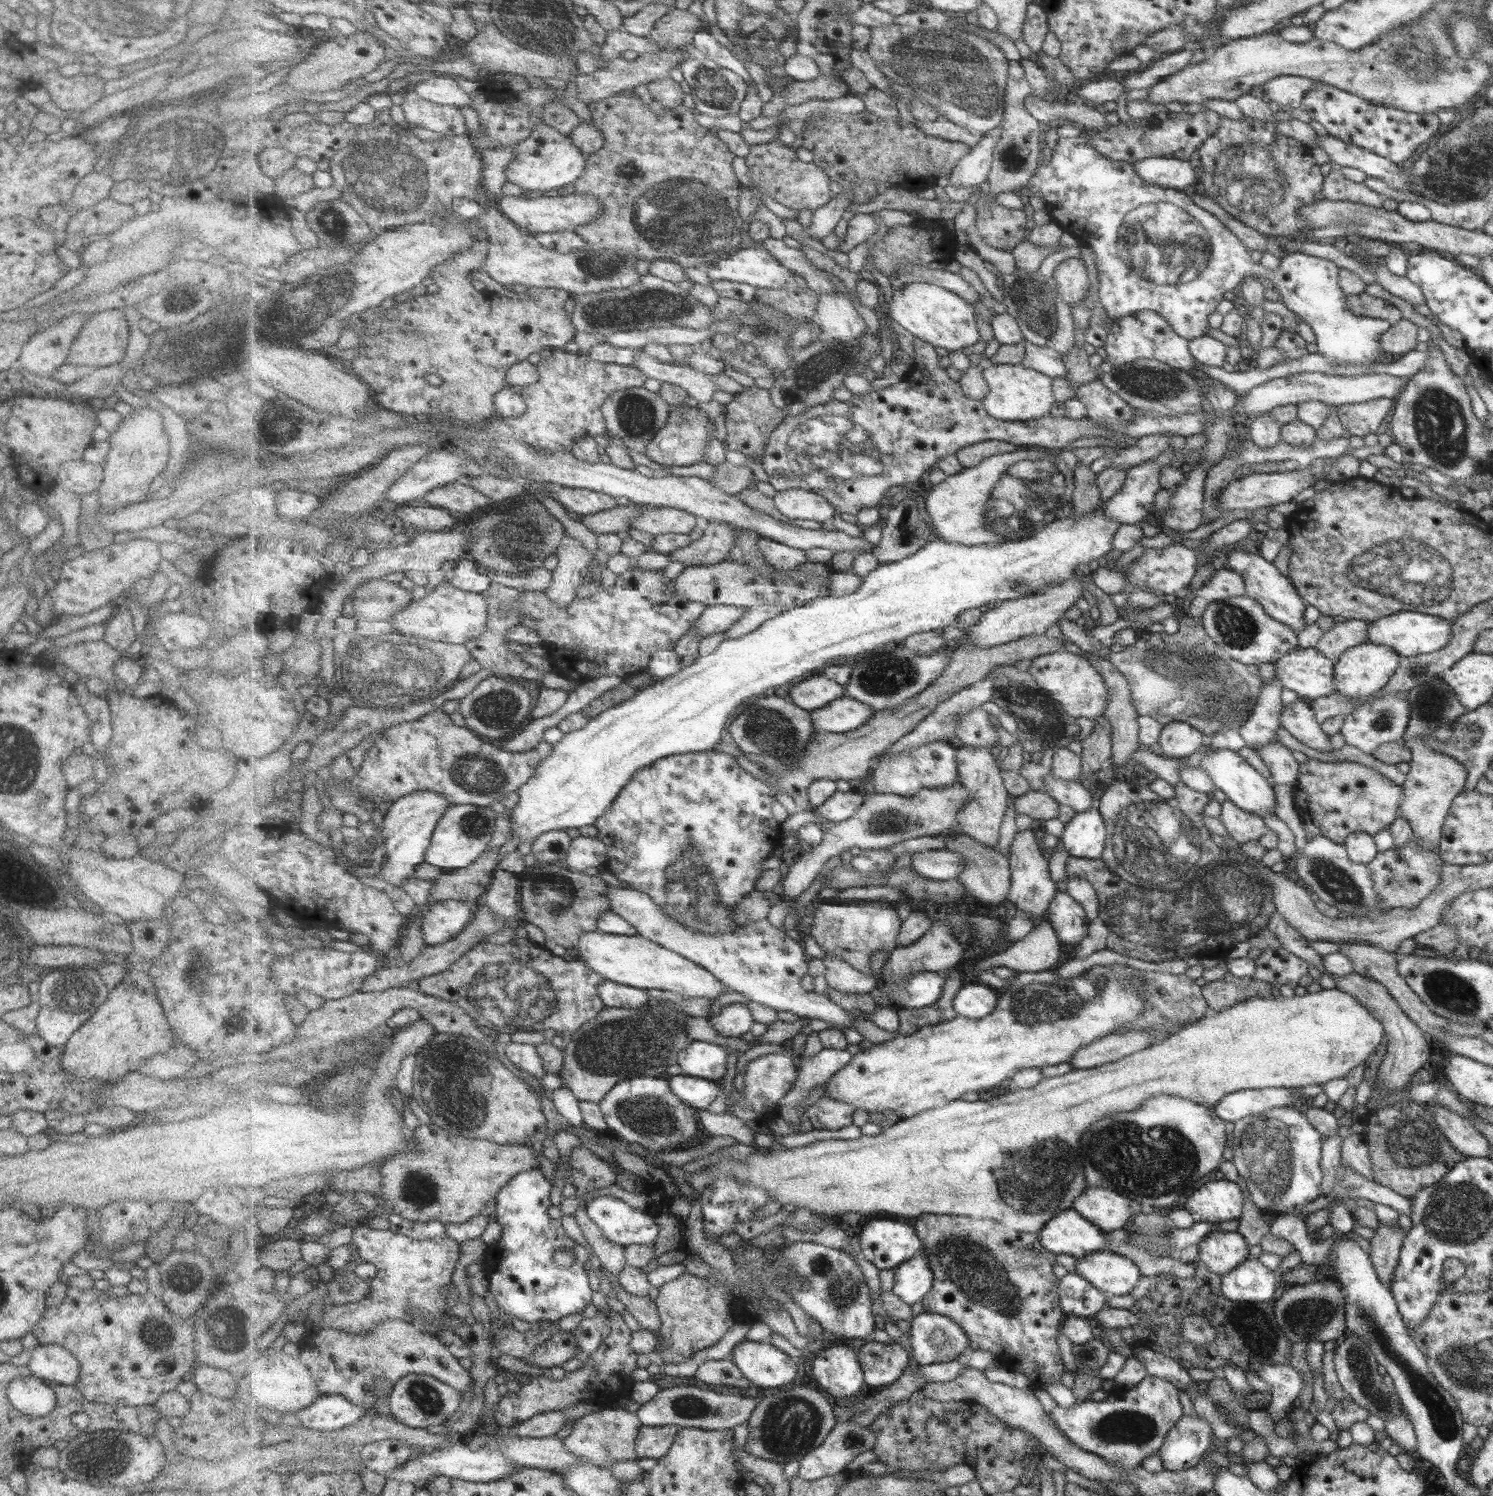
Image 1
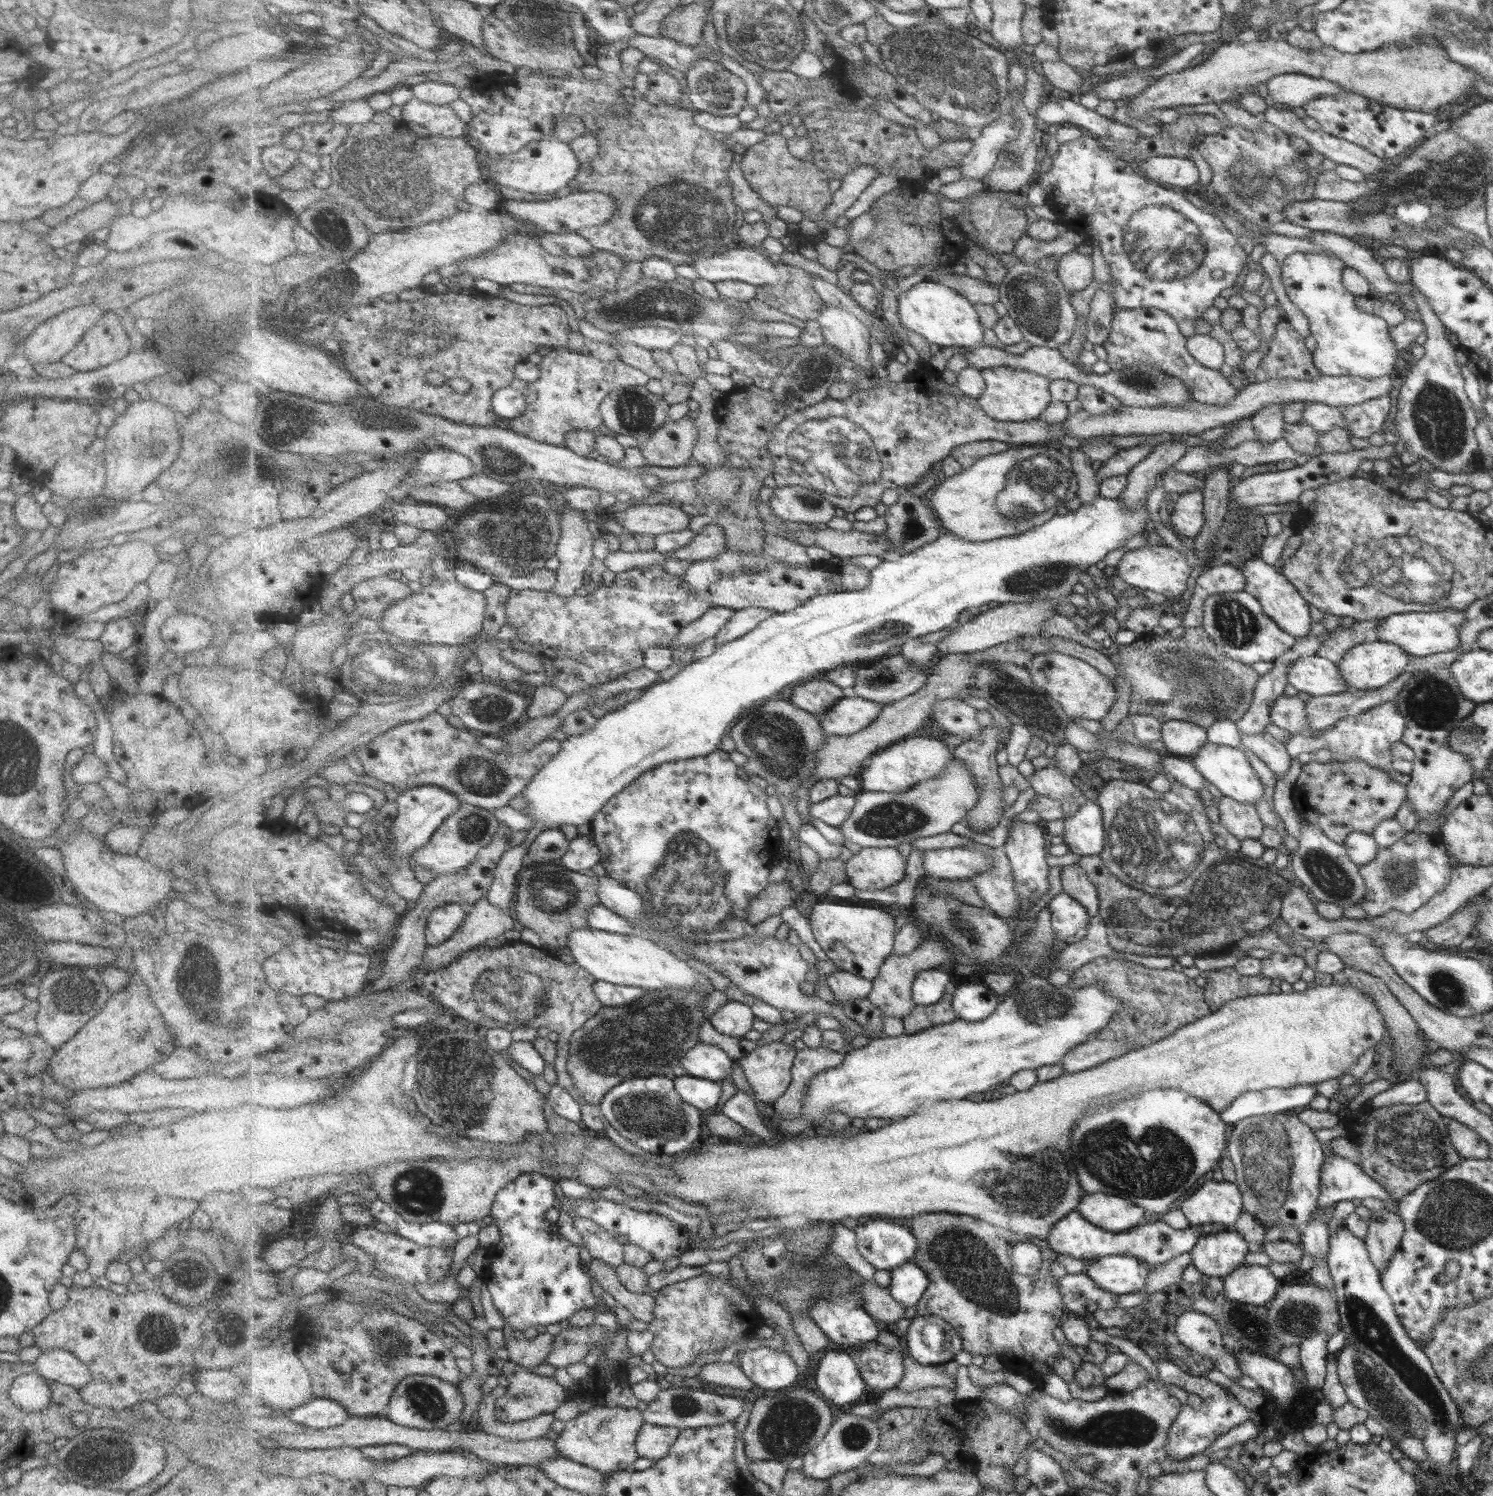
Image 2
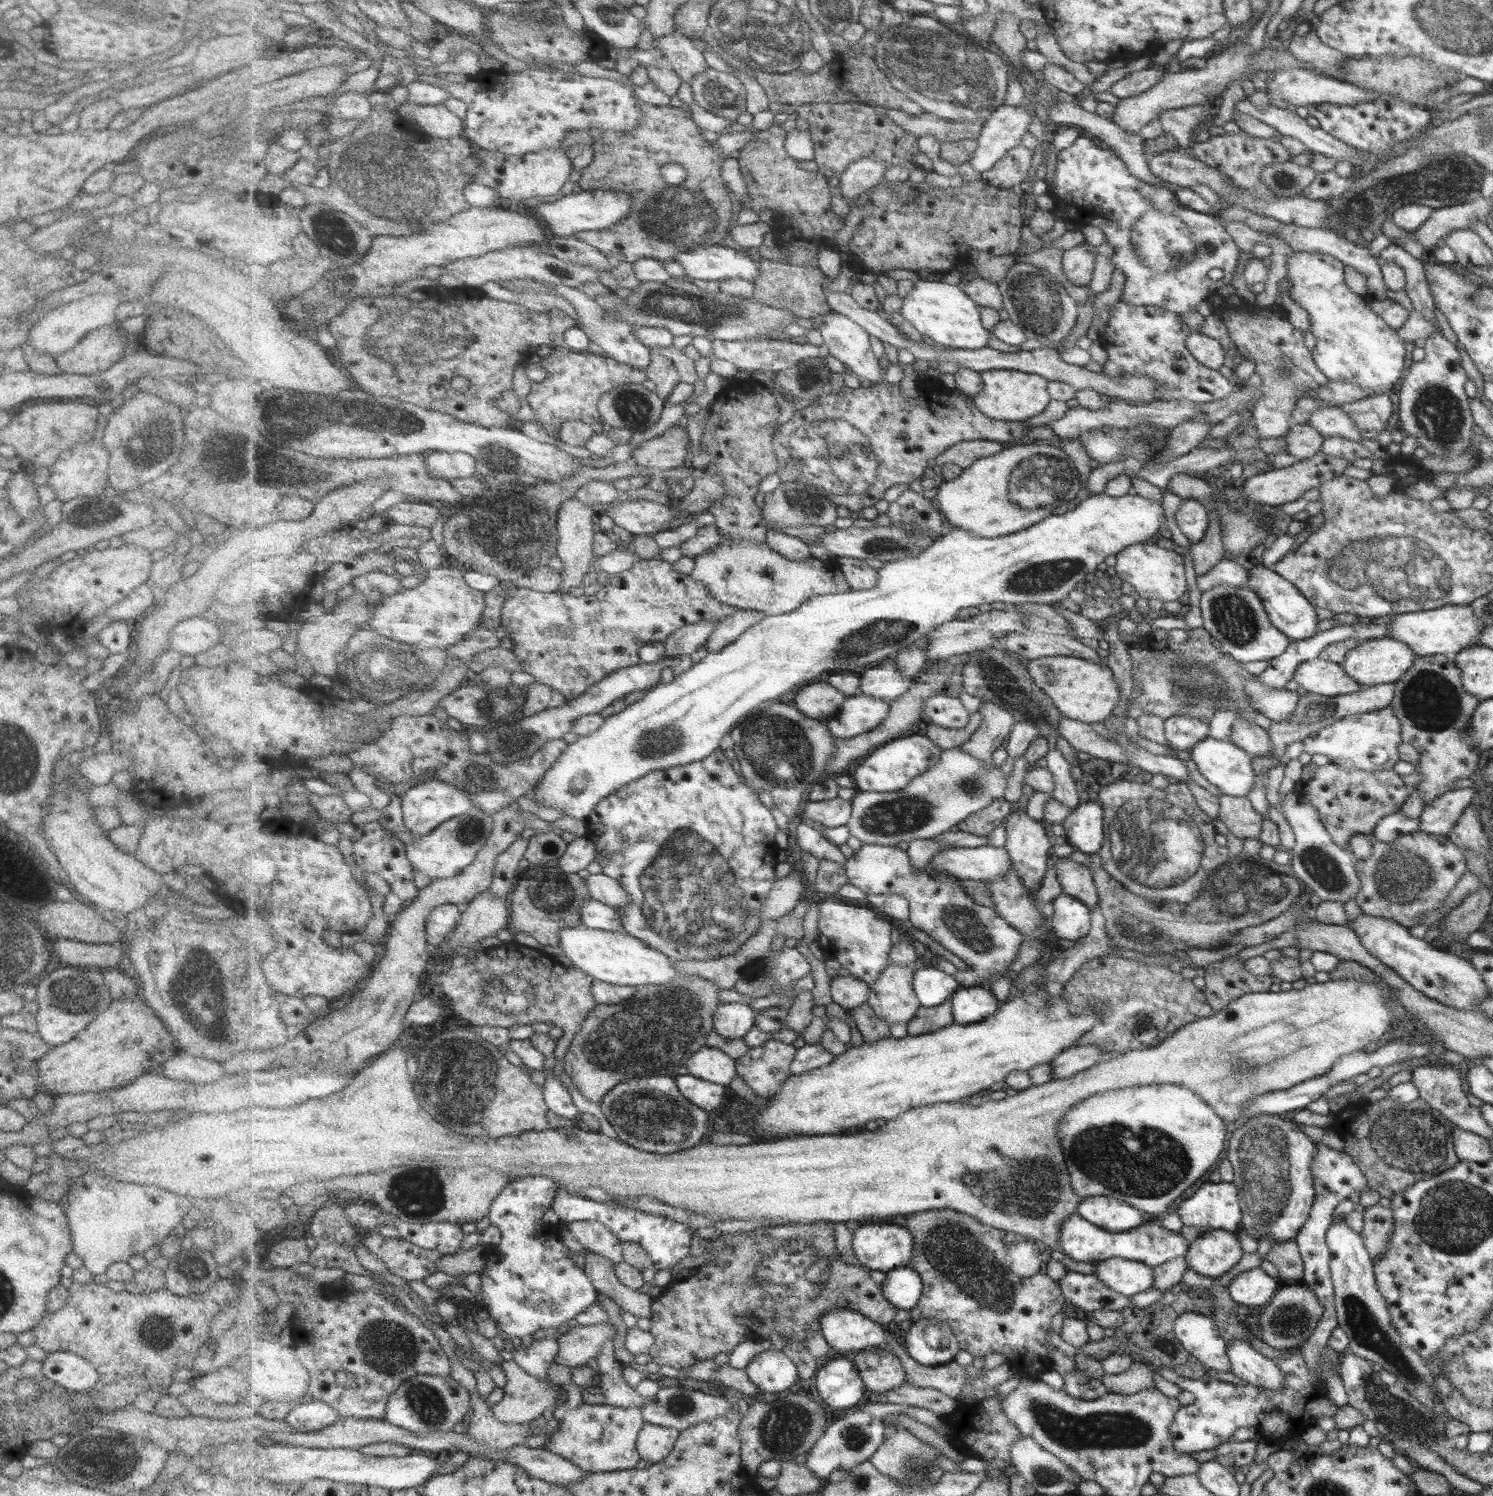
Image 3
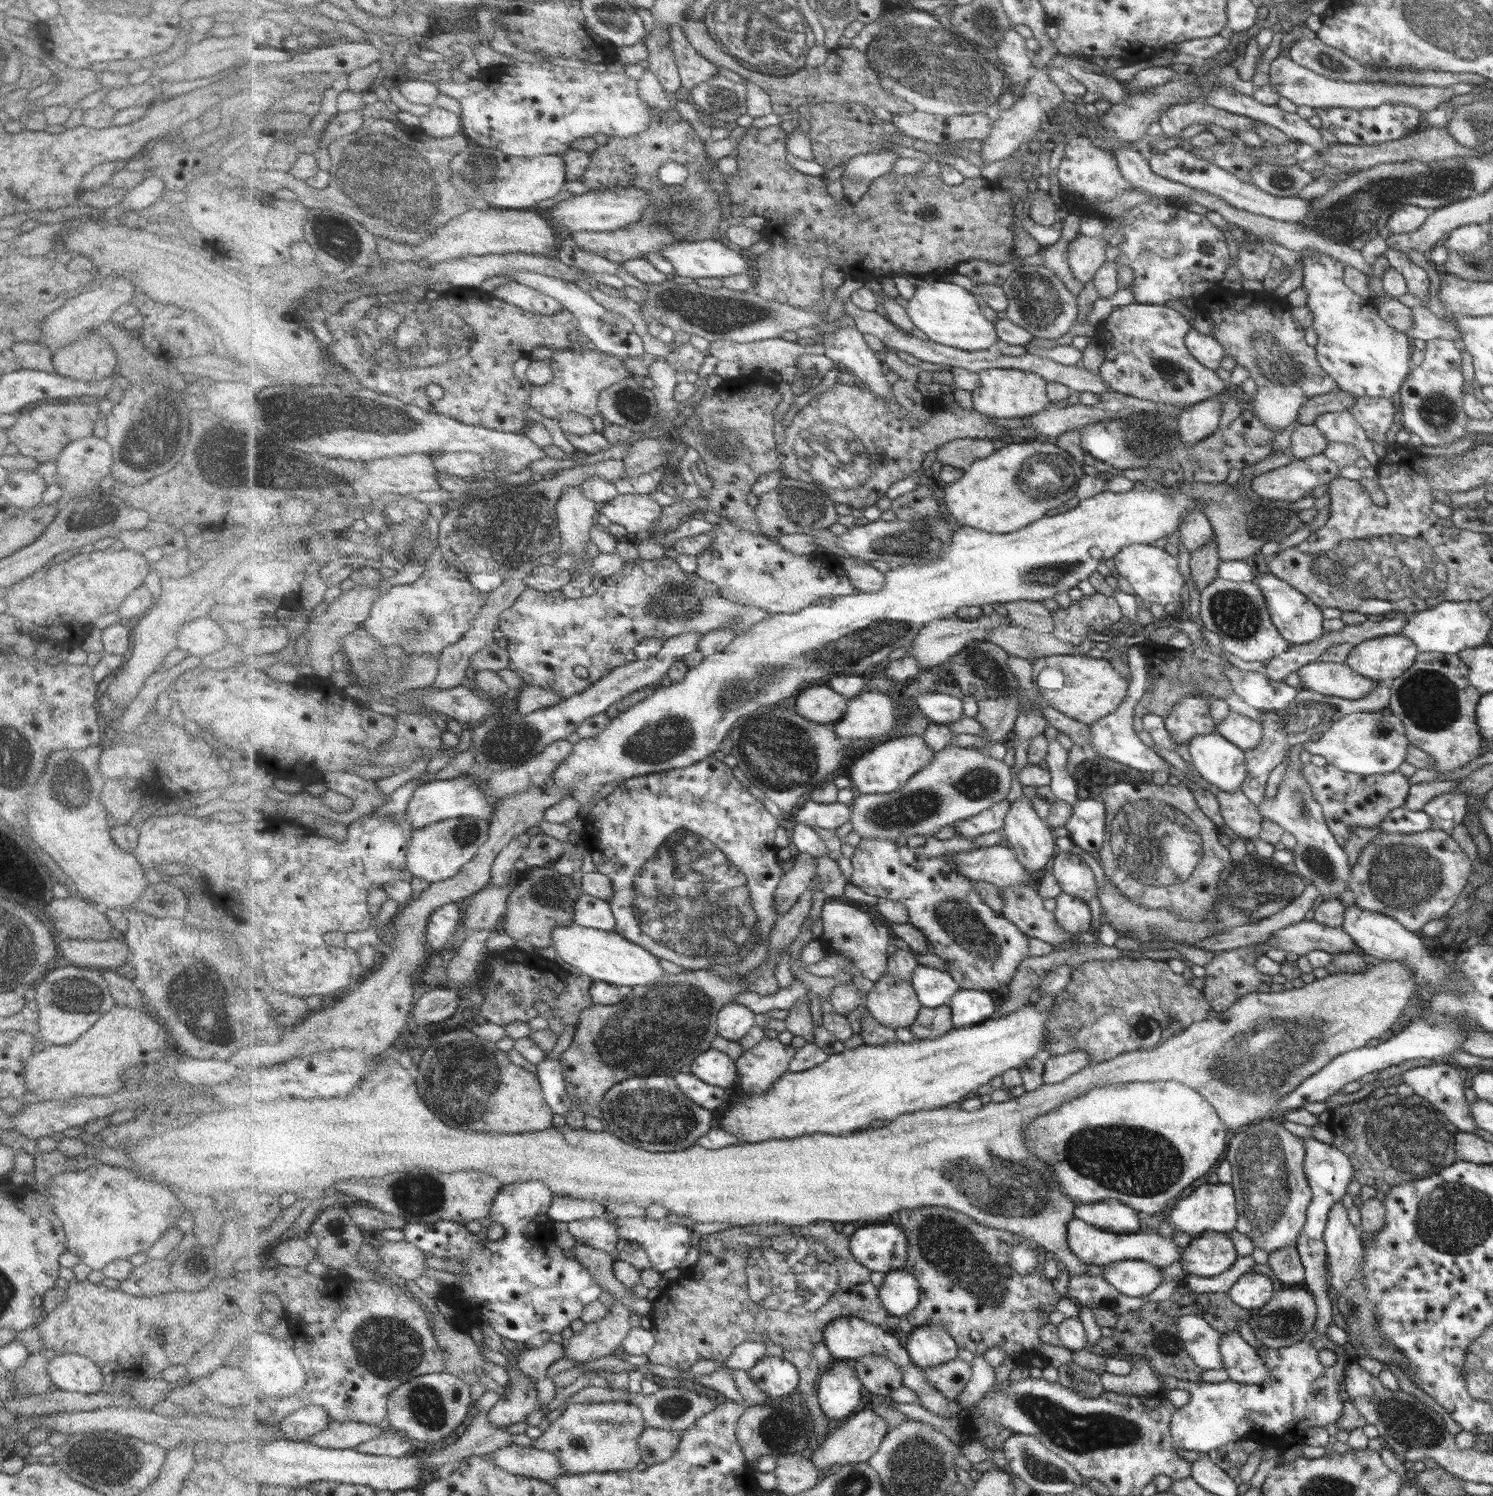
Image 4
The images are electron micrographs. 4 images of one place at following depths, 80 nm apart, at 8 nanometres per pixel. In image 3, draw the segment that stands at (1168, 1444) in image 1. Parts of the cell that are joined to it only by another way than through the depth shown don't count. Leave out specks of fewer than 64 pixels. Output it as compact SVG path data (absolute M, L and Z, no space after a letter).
M1326 1346L1326 1348L1322 1350L1322 1356L1320 1356L1320 1361L1322 1362L1319 1362L1319 1366L1321 1366L1319 1370L1319 1379L1316 1379L1316 1370L1312 1371L1311 1367L1304 1362L1299 1347L1286 1349L1285 1351L1286 1354L1284 1354L1284 1358L1274 1360L1274 1364L1277 1364L1283 1376L1281 1389L1277 1391L1248 1384L1240 1386L1227 1382L1220 1382L1207 1375L1198 1379L1189 1379L1180 1376L1178 1372L1171 1368L1162 1370L1160 1373L1168 1382L1177 1384L1181 1390L1188 1390L1190 1394L1194 1394L1194 1402L1186 1406L1181 1406L1179 1412L1175 1414L1175 1420L1171 1425L1170 1433L1175 1449L1180 1453L1186 1454L1190 1454L1191 1452L1202 1452L1203 1450L1213 1450L1217 1446L1220 1446L1220 1444L1228 1442L1229 1438L1236 1430L1239 1428L1246 1428L1247 1426L1255 1428L1259 1434L1261 1434L1261 1438L1272 1439L1281 1445L1285 1438L1289 1438L1290 1440L1300 1439L1305 1429L1310 1425L1316 1424L1316 1420L1326 1418L1326 1416L1335 1418L1339 1406L1336 1406L1336 1404L1328 1398L1327 1380L1333 1368L1339 1368L1342 1354L1336 1352L1336 1350L1332 1350L1330 1346Z

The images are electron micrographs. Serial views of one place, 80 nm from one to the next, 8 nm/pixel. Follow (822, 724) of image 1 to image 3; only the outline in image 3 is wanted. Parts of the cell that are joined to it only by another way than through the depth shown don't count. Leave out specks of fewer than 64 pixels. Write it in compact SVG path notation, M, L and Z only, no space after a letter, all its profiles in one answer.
M862 692L848 697L841 712L827 723L836 738L852 739L872 732L886 723L893 703L894 700L873 697Z

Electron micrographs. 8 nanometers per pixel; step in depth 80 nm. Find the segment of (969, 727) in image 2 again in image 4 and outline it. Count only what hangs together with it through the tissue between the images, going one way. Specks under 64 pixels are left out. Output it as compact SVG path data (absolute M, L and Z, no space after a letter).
M925 692L917 698L919 706L934 723L950 725L960 722L965 712L966 699L957 698L957 695Z

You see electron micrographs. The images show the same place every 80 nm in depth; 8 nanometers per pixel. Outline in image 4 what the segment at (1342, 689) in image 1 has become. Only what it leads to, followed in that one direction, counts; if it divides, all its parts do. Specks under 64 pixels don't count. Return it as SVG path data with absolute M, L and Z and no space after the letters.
M1402 633L1391 634L1355 645L1345 663L1366 678L1389 683L1406 673L1419 653L1411 638Z

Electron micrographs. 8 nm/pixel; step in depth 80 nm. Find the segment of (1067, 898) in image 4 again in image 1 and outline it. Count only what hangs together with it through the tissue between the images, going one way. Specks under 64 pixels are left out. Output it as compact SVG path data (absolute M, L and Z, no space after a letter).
M1059 890L1051 902L1048 914L1052 928L1062 944L1074 946L1088 934L1090 919L1085 910L1068 893Z

